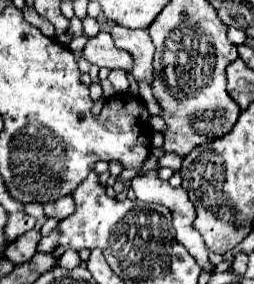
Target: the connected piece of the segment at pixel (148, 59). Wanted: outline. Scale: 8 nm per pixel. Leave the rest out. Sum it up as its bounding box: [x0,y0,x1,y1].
[110,25,153,82]

